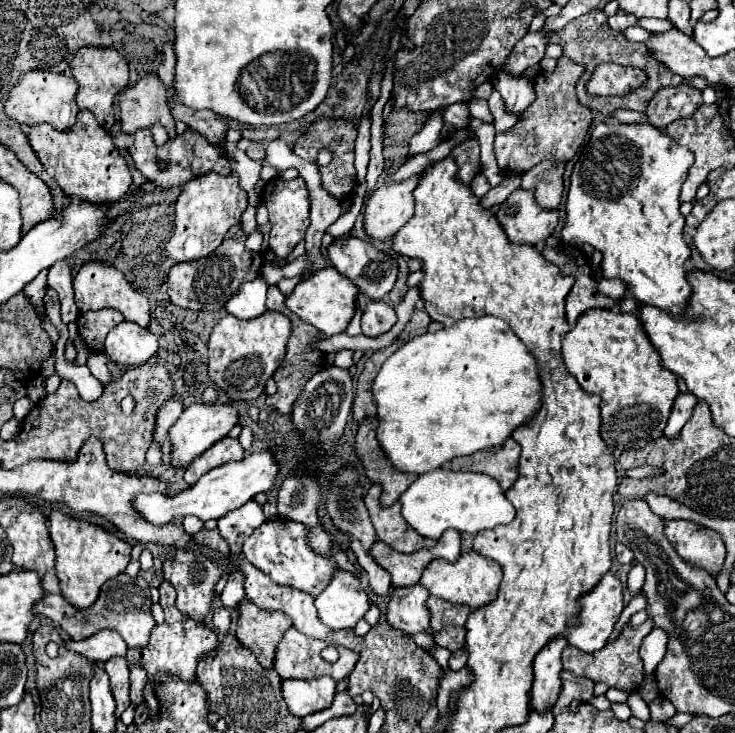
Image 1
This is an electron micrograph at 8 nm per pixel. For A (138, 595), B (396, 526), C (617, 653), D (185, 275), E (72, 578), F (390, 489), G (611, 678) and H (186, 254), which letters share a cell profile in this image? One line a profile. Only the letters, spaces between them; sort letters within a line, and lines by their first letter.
A
B
C G
D
E
F
H

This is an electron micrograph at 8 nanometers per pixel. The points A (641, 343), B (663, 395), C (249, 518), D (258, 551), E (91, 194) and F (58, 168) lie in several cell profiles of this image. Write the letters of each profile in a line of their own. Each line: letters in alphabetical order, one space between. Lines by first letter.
A B
C
D
E F

